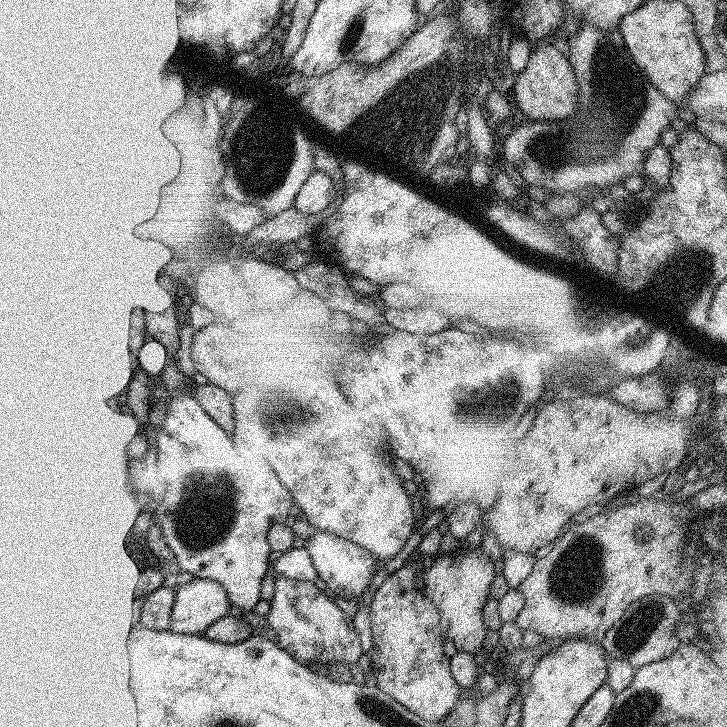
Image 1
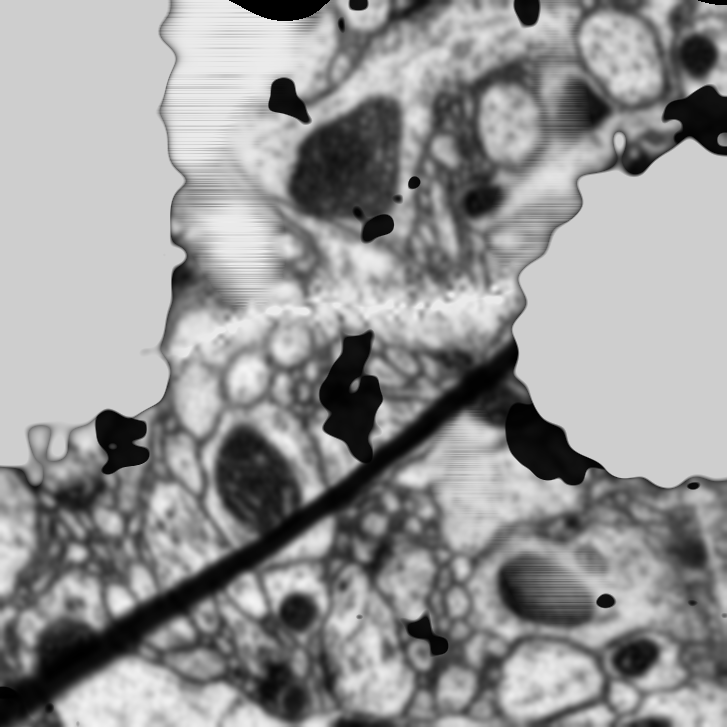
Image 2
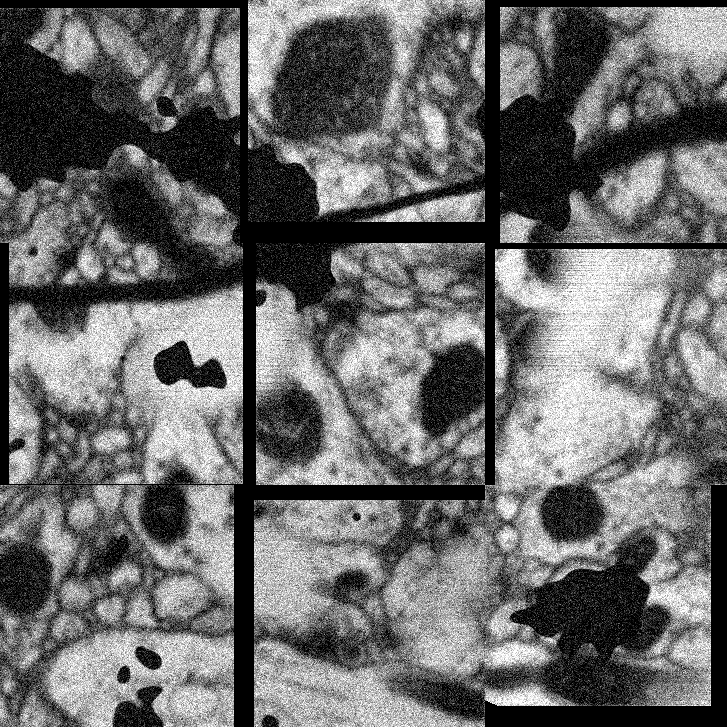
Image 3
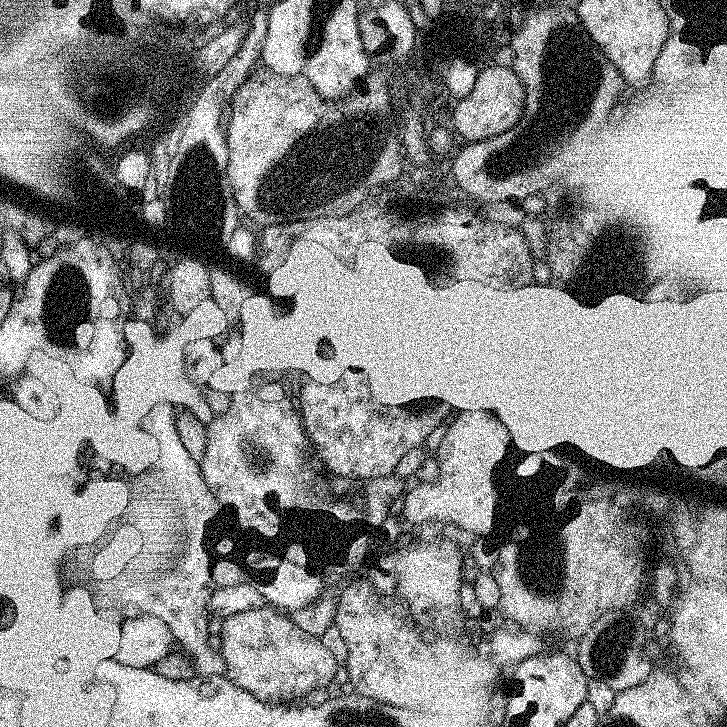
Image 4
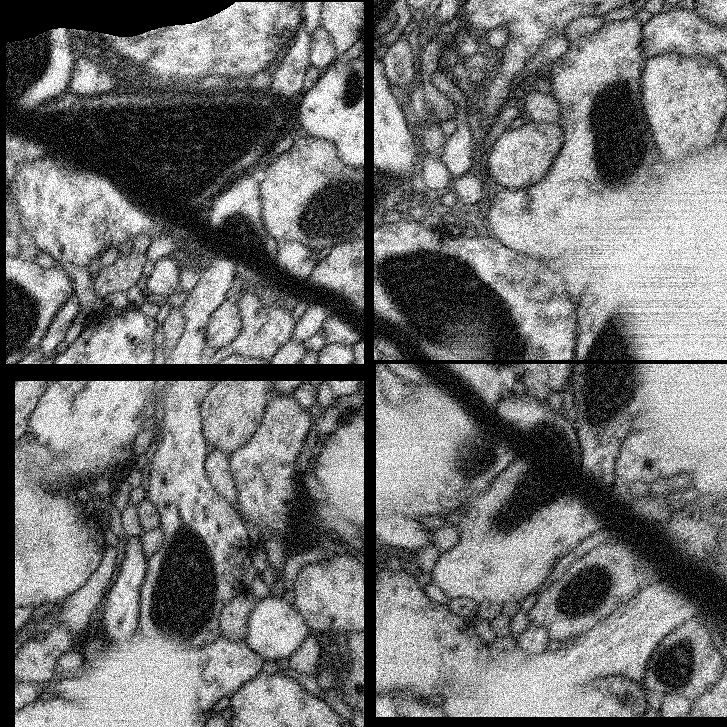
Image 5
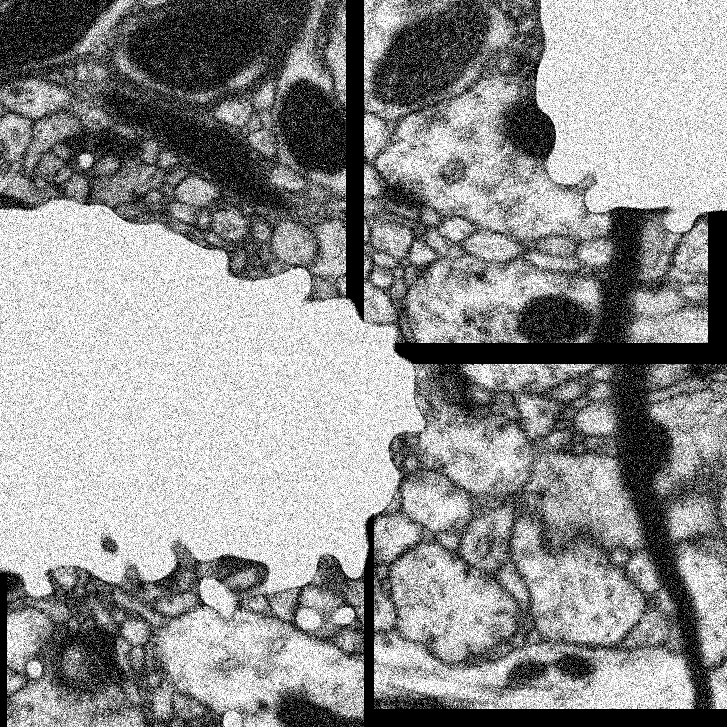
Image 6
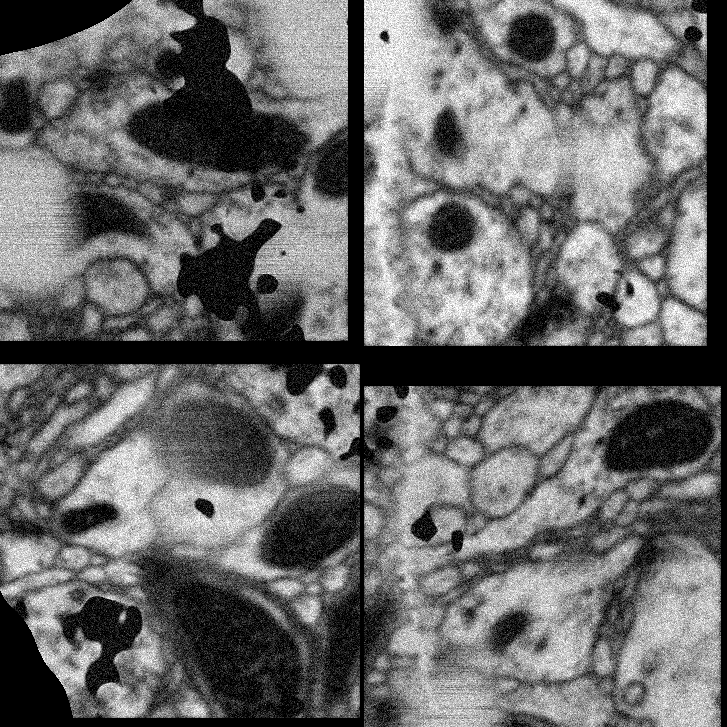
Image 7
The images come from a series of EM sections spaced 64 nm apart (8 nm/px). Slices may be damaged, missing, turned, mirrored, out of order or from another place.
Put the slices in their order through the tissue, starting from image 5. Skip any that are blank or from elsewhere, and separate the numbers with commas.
5, 7, 6, 4, 1, 3, 2

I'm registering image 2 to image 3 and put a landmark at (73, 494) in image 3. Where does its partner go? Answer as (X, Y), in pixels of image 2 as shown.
(106, 579)

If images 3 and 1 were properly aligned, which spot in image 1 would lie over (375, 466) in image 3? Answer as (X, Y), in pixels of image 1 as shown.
(397, 474)

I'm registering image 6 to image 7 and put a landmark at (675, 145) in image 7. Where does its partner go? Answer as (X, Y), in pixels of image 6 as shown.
(557, 597)

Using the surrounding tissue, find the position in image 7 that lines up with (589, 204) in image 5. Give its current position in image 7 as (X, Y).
(136, 223)

